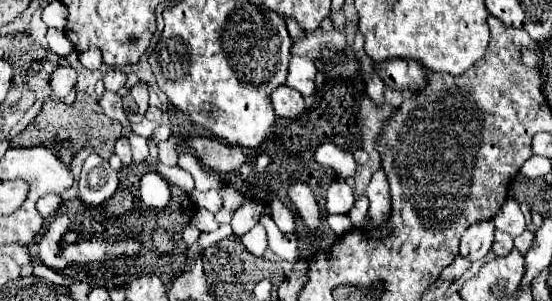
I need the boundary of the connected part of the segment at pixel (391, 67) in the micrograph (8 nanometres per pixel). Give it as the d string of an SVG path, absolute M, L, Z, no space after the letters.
M391 59L387 63L373 63L375 75L393 89L419 91L425 87L425 69L411 59Z

